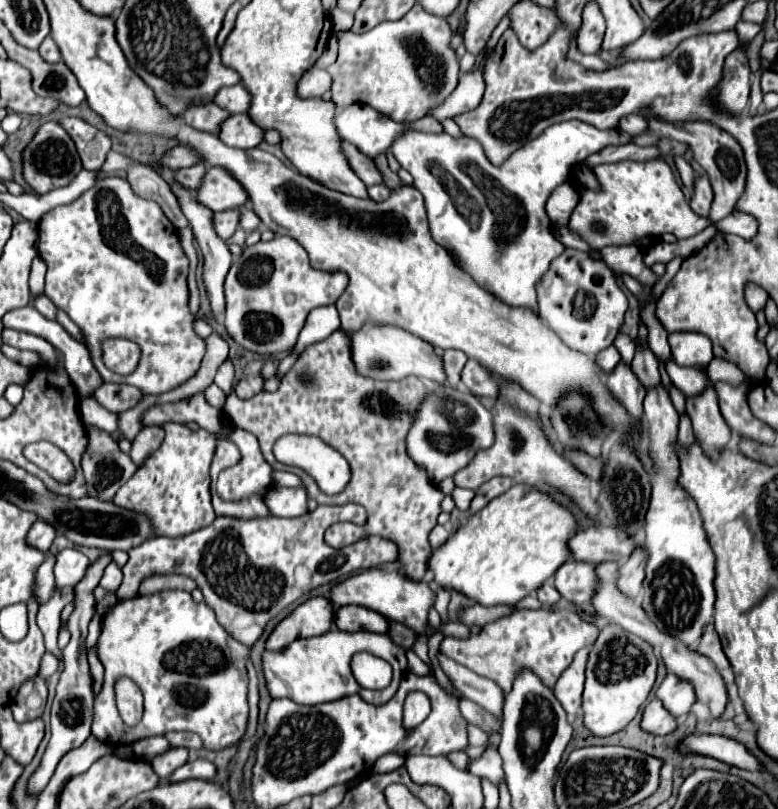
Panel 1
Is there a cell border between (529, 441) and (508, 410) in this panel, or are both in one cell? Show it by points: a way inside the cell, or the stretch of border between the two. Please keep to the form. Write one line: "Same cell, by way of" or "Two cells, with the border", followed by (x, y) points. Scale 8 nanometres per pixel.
Same cell, by way of (521, 425)

